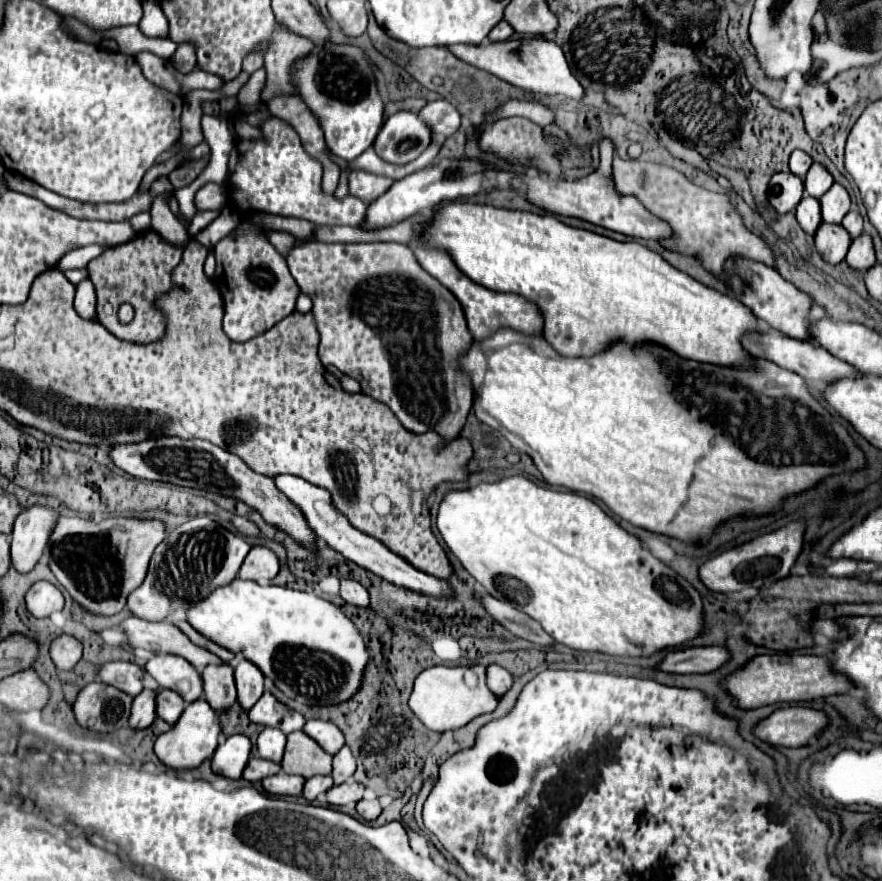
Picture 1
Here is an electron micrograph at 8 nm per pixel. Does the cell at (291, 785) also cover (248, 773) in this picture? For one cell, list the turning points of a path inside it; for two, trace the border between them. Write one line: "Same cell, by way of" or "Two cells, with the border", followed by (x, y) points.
Two cells, with the border (262, 782), (265, 778), (268, 778), (269, 776), (274, 776), (275, 774), (278, 774), (280, 771), (282, 771)

